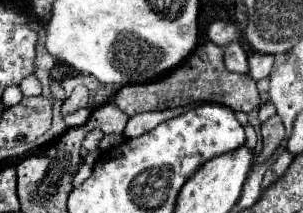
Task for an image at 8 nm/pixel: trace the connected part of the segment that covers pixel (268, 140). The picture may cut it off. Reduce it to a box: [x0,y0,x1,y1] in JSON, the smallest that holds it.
[257,115,285,163]

